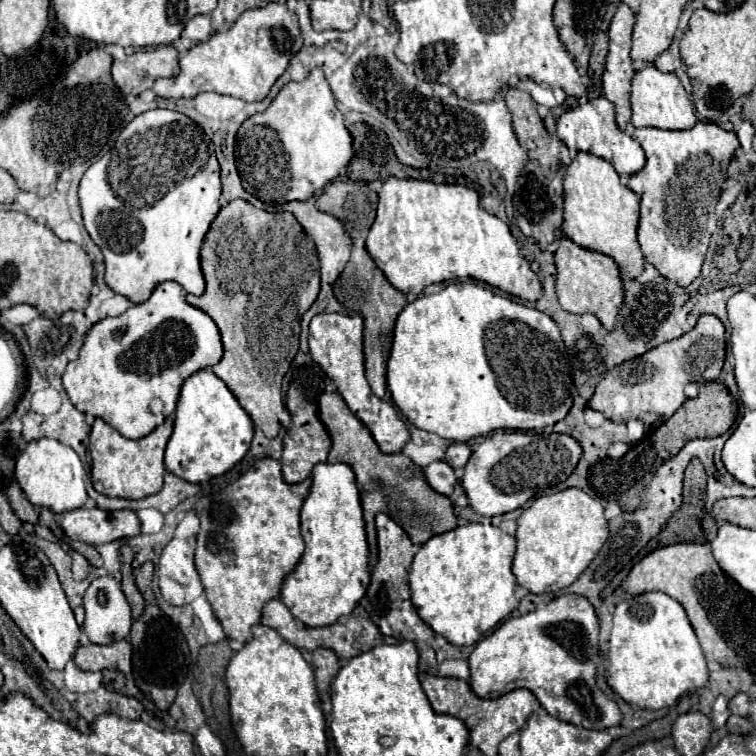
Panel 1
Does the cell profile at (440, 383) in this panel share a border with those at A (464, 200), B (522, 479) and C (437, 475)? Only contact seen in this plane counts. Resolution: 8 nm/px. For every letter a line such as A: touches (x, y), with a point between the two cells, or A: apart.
A: touches (515, 298)
B: touches (515, 429)
C: apart

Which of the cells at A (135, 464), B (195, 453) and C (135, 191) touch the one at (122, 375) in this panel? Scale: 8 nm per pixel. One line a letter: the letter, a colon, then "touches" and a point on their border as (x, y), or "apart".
A: touches (131, 438)
B: touches (182, 385)
C: touches (163, 282)

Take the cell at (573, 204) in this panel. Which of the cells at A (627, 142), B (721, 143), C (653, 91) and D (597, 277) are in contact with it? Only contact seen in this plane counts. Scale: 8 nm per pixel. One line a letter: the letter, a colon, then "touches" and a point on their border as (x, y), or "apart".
A: touches (601, 158)
B: touches (638, 219)
C: apart
D: touches (598, 252)

